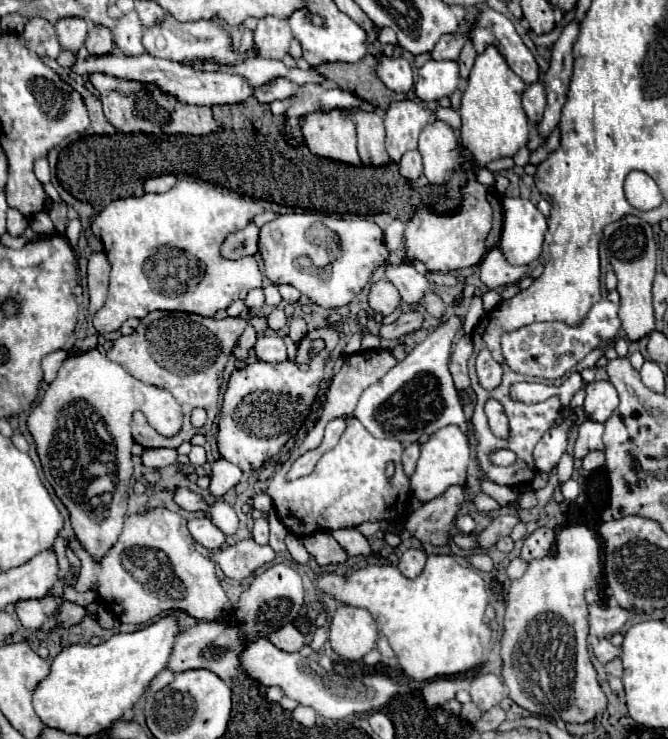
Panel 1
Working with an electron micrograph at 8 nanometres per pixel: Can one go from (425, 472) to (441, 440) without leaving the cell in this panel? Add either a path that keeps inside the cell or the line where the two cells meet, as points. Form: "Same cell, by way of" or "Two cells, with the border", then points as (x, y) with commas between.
Same cell, by way of (432, 457)

